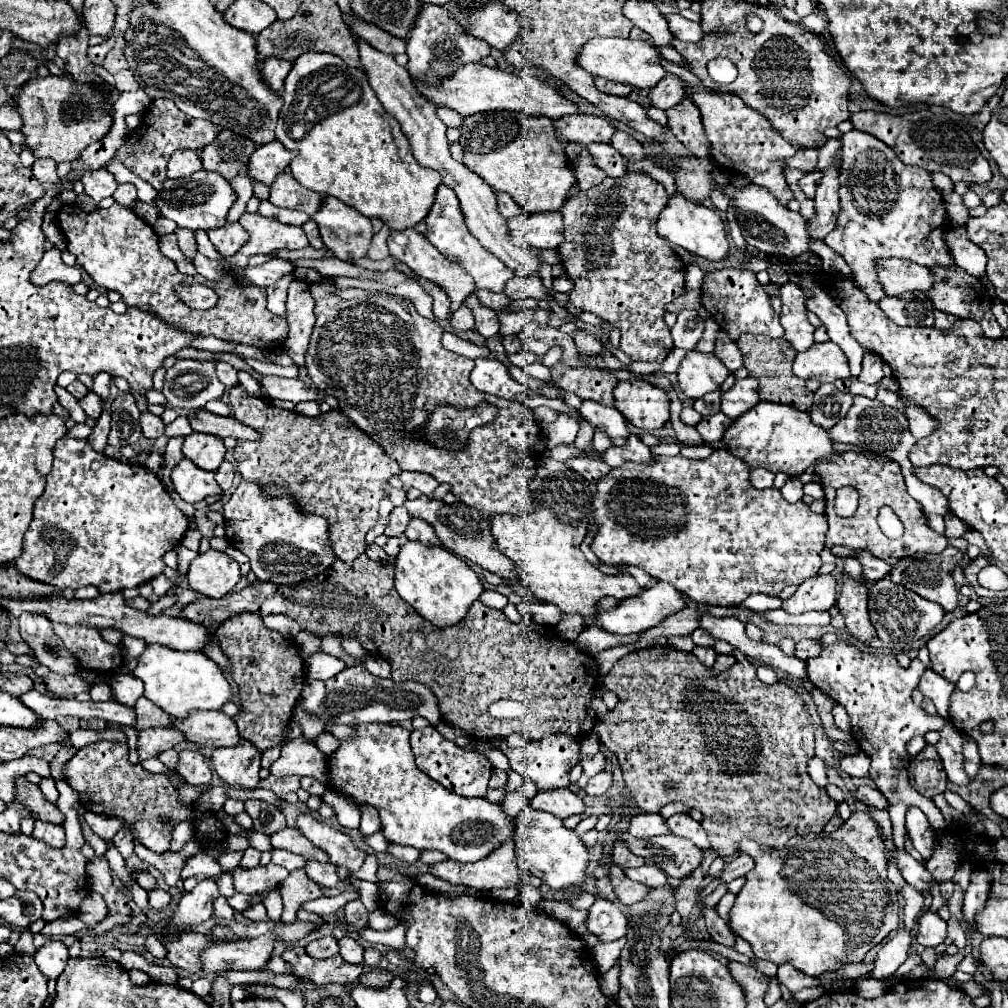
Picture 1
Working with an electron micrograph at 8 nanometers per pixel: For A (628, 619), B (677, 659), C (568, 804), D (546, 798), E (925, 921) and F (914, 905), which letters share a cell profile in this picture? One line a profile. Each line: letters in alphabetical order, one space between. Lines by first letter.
A
B
C D
E
F

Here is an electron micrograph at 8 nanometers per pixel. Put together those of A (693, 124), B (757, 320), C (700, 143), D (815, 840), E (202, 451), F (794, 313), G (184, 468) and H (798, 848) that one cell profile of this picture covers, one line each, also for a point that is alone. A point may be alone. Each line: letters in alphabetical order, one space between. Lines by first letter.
A C
B
D H
E
F
G

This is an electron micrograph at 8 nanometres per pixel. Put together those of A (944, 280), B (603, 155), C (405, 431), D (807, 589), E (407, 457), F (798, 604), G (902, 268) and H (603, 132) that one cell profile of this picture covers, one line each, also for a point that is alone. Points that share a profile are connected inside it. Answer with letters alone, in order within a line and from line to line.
A
B
C E
D F
G
H

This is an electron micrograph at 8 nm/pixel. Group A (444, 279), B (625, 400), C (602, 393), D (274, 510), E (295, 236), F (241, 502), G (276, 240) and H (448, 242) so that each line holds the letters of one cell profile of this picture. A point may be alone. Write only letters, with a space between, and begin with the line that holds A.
A
B
C
D F
E G
H

